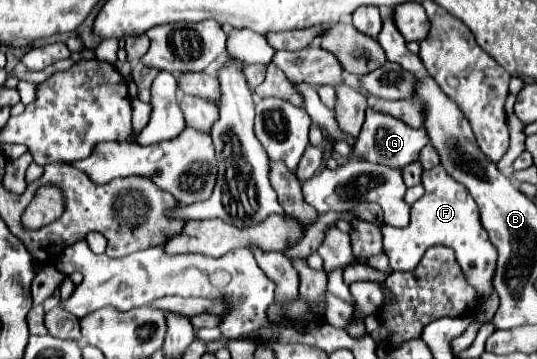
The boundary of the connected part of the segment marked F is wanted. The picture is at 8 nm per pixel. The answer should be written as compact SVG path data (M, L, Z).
M435 166L421 174L425 194L411 206L411 222L407 228L383 226L383 248L391 260L393 270L413 270L423 254L437 244L445 244L455 250L457 262L469 276L469 282L479 290L481 300L487 300L491 292L491 278L495 272L495 246L491 246L487 232L479 222L479 210L465 186L455 182L443 166Z

